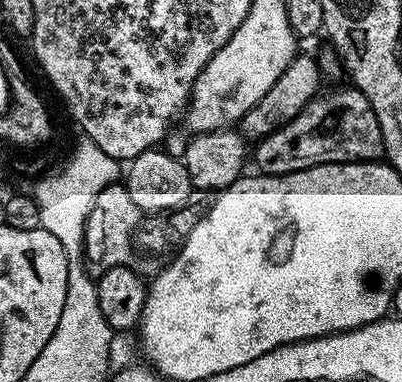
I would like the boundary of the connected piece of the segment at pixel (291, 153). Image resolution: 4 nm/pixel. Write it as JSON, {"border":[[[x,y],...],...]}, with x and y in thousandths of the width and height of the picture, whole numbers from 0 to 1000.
{"border":[[[863,228],[863,233],[831,233],[823,243],[794,241],[789,254],[774,259],[706,332],[677,343],[654,369],[639,372],[627,390],[632,432],[644,455],[664,463],[704,463],[736,448],[774,442],[789,432],[843,432],[858,421],[950,421],[960,387],[955,364],[945,353],[945,322],[935,322],[935,291],[925,291],[925,270],[905,259],[893,233]]]}

